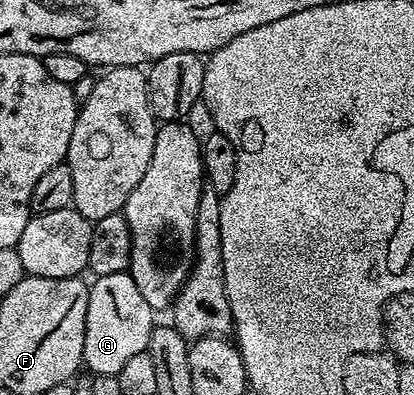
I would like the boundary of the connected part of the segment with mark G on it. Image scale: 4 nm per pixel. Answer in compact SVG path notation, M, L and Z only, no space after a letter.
M130 271L98 277L87 290L85 310L85 346L83 364L88 373L97 376L118 376L125 362L147 351L149 334L155 329L157 312L145 302Z

